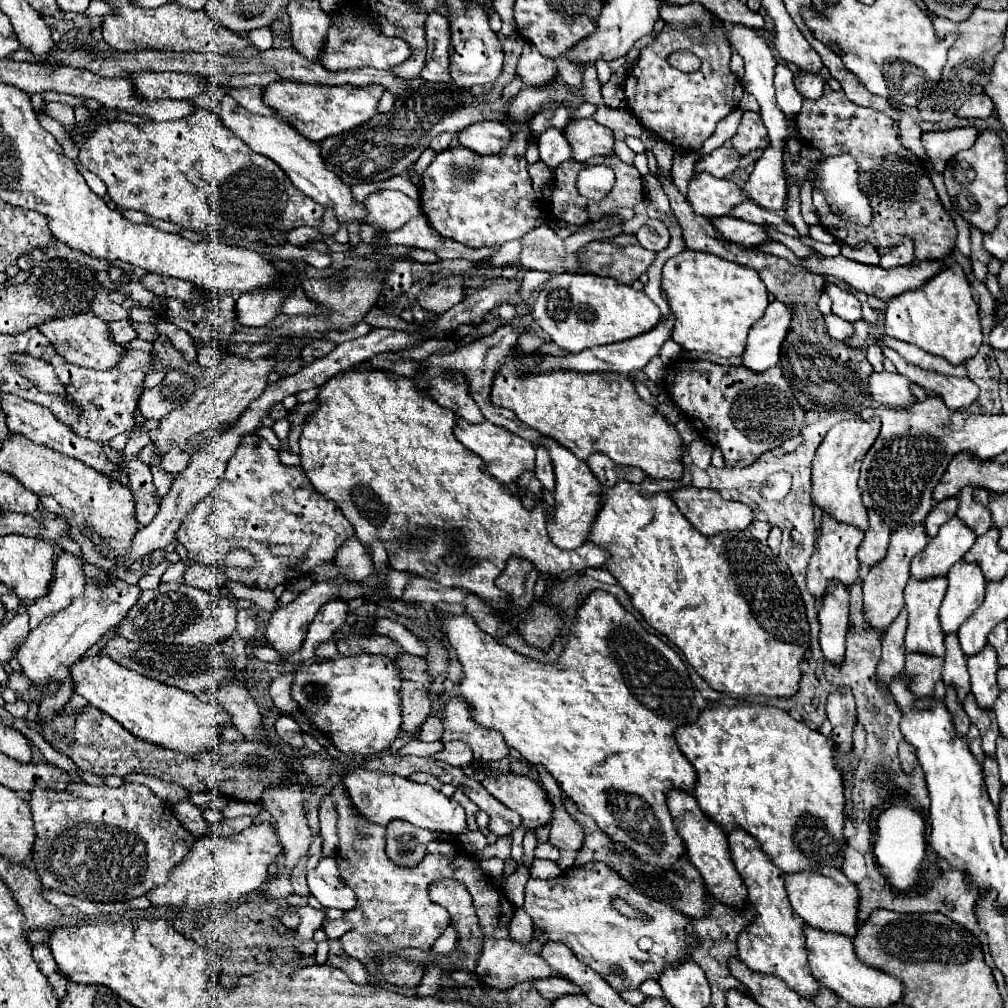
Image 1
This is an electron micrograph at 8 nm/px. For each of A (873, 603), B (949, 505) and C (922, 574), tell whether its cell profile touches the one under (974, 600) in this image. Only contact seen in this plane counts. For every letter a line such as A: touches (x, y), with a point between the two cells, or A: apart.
A: apart
B: apart
C: touches (953, 566)

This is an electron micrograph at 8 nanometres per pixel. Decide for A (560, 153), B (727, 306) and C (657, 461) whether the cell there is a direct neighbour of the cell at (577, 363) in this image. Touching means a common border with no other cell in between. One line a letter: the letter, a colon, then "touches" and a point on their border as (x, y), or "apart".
A: apart
B: touches (674, 321)
C: touches (579, 371)

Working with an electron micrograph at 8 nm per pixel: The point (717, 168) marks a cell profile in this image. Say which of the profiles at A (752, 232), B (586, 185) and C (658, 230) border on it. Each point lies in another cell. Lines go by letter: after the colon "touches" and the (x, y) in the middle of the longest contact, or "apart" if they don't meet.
A: apart
B: apart
C: apart

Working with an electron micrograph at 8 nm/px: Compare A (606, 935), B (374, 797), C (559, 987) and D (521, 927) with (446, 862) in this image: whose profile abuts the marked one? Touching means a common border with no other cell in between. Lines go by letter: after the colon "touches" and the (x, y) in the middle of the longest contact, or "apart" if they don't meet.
A: touches (542, 934)
B: touches (358, 808)
C: touches (541, 978)
D: touches (512, 938)

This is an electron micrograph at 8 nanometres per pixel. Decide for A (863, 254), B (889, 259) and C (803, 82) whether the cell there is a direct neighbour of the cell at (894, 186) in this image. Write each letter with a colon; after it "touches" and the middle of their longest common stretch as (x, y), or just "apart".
A: touches (861, 245)
B: touches (901, 242)
C: touches (821, 93)

